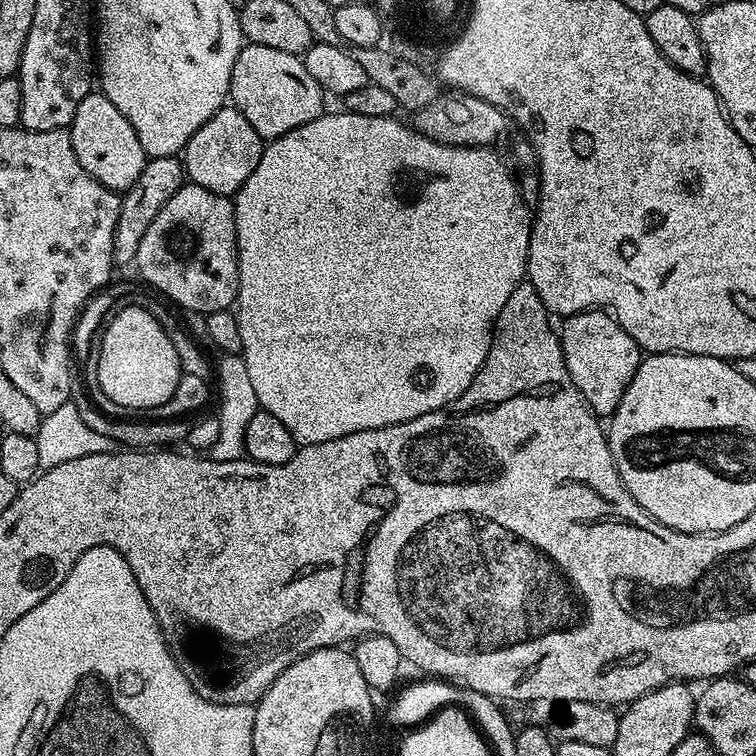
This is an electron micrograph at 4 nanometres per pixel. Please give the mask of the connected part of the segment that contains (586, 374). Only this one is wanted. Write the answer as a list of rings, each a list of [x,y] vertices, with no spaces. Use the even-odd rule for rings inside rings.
[[[604,310],[579,312],[563,317],[559,323],[558,335],[568,376],[597,417],[611,417],[638,370],[642,359],[641,348],[634,338],[630,338],[630,334],[626,334],[626,330],[622,330],[616,317]]]

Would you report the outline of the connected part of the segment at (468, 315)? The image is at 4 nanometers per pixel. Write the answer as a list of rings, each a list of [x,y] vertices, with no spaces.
[[[347,110],[339,111],[325,111],[313,121],[306,122],[305,125],[298,126],[297,129],[290,130],[289,133],[282,134],[281,137],[267,141],[264,145],[262,158],[258,158],[258,166],[254,166],[254,174],[250,174],[250,178],[246,178],[246,182],[239,188],[234,197],[236,205],[236,261],[240,275],[240,289],[236,295],[234,311],[238,326],[242,330],[242,355],[246,362],[246,370],[250,374],[250,383],[254,386],[254,394],[258,394],[261,409],[274,414],[274,418],[278,418],[278,422],[282,422],[282,426],[286,426],[286,430],[290,430],[290,434],[300,446],[330,442],[342,438],[346,434],[354,434],[358,430],[389,428],[395,424],[410,422],[422,414],[430,414],[434,410],[453,404],[458,397],[466,394],[470,382],[474,382],[474,374],[478,374],[478,370],[482,370],[482,362],[486,362],[486,354],[490,354],[492,333],[496,326],[498,314],[502,310],[502,306],[506,306],[506,298],[510,298],[510,294],[514,294],[514,290],[520,284],[525,283],[528,270],[533,213],[530,211],[529,205],[524,202],[524,194],[517,177],[516,180],[512,177],[507,162],[496,153],[499,151],[495,147],[463,148],[462,146],[450,146],[437,140],[431,140],[405,121],[404,125],[396,116],[369,118],[366,114],[354,114]]]

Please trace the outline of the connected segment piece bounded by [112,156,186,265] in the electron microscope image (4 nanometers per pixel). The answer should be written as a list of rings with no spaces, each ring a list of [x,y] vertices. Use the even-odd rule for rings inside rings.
[[[153,156],[145,159],[142,174],[138,174],[138,182],[130,186],[128,191],[123,193],[120,201],[120,213],[118,214],[118,226],[114,230],[114,254],[113,261],[117,265],[131,265],[138,254],[138,246],[142,246],[142,238],[146,230],[150,230],[150,222],[178,194],[178,190],[186,183],[184,175],[183,159],[176,156]]]

